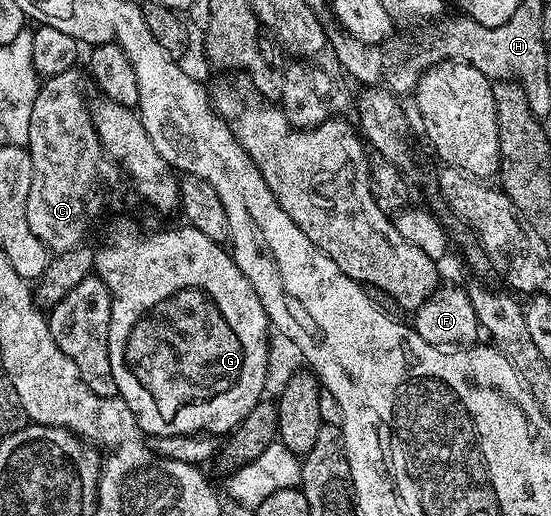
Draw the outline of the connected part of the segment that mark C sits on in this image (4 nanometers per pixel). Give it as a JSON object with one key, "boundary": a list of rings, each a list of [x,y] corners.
{"boundary":[[[73,68],[45,77],[39,83],[30,115],[27,147],[32,157],[32,179],[30,196],[26,196],[26,222],[34,236],[52,252],[81,245],[88,229],[126,186],[125,175],[105,154],[96,134],[89,99],[84,99],[85,75],[78,71]]]}

